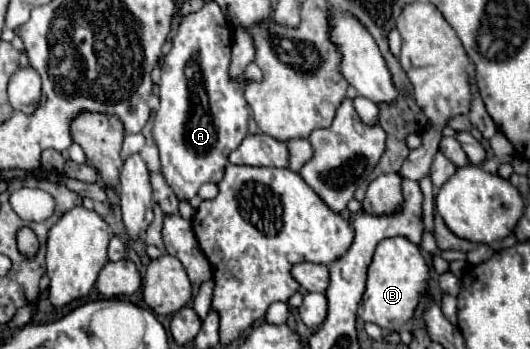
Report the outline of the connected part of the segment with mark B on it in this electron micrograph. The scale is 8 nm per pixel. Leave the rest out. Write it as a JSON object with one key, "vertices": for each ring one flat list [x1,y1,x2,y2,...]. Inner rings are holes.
{"vertices":[[387,237,383,239,373,255,367,271,367,289,359,307,359,317,363,321,377,323,383,329,399,329,405,325,419,305,421,293,429,287,429,267,415,243,407,237]]}

